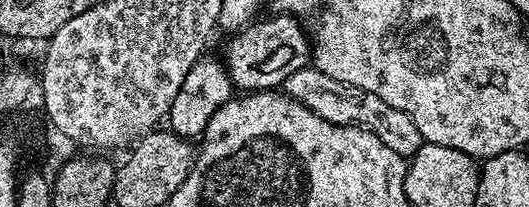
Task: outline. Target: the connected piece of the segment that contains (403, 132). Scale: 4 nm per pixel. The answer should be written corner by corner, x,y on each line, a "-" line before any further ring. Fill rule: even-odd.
320,73
320,116
330,124
343,126
355,126
365,132
373,132
381,142
390,146
390,150
397,152
399,156
411,158
425,143
422,134
414,122
400,110
394,110
392,106
386,106
378,94
370,94
358,86
350,86
346,82
338,82
326,74

